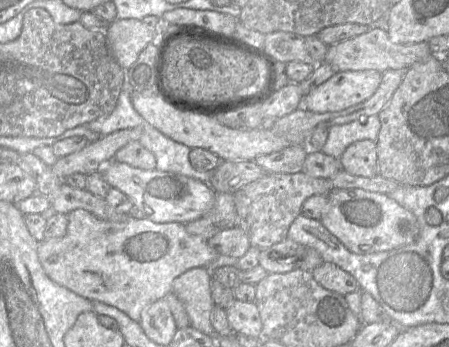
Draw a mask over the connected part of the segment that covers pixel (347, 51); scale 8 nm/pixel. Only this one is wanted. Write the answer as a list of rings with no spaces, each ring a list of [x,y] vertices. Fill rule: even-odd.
[[[376,28],[354,38],[330,45],[324,62],[332,66],[335,72],[376,70],[383,74],[388,70],[408,69],[431,54],[428,42],[397,44],[390,40],[386,30]]]

